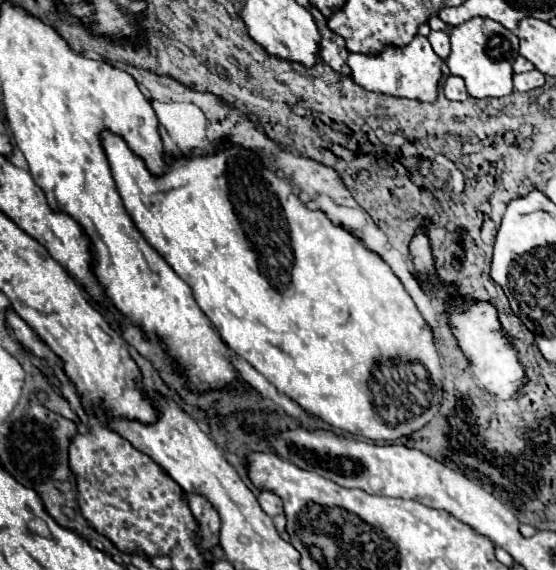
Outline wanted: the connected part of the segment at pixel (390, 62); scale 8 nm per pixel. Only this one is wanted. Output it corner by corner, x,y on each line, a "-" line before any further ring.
416,34
408,46
384,46
378,54
352,54
346,58
350,66
350,76
356,84
370,92
400,96
400,98
418,98
420,102
434,102
438,96
438,82
442,76
442,58
432,50
426,36

